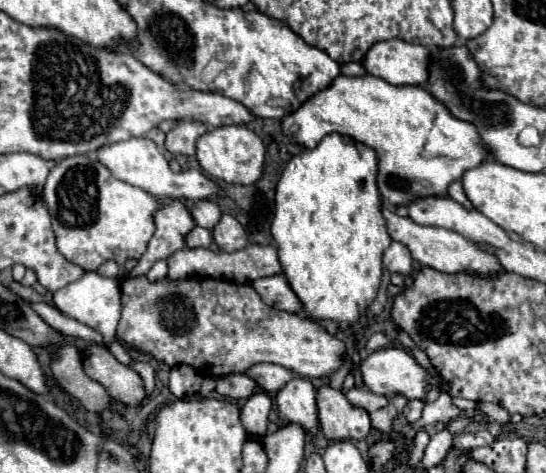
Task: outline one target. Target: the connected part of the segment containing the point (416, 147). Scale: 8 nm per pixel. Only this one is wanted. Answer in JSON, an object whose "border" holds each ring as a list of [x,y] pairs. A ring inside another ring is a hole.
{"border":[[[342,75],[342,79],[334,79],[334,87],[320,91],[298,111],[286,115],[282,129],[304,147],[314,147],[330,131],[372,147],[378,153],[380,165],[378,189],[394,207],[432,195],[448,197],[452,181],[458,181],[464,171],[490,159],[490,151],[484,147],[476,127],[454,117],[424,87],[398,87],[374,75]],[[294,125],[298,129],[290,131]]]}

